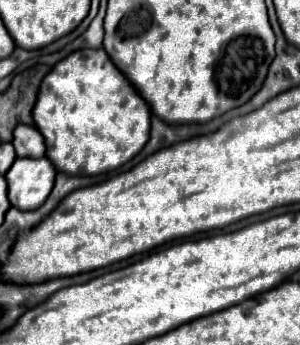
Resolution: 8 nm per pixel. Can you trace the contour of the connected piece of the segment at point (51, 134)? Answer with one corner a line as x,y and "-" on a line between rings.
90,48
72,52
44,76
32,118
44,136
46,158
56,172
68,172
68,176
96,176
120,168
144,148
150,132
150,108
146,100
140,100
140,94
128,86
128,80
114,68
104,50

